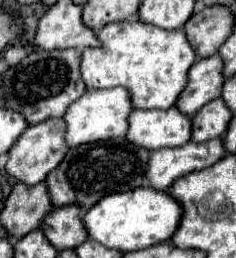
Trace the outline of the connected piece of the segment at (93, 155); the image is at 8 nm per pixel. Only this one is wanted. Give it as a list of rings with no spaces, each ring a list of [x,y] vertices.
[[[124,137],[74,147],[68,151],[62,165],[58,165],[58,169],[54,169],[46,179],[52,205],[62,207],[76,203],[84,215],[92,205],[96,205],[106,195],[144,187],[148,159],[150,159],[148,149],[134,145]]]

